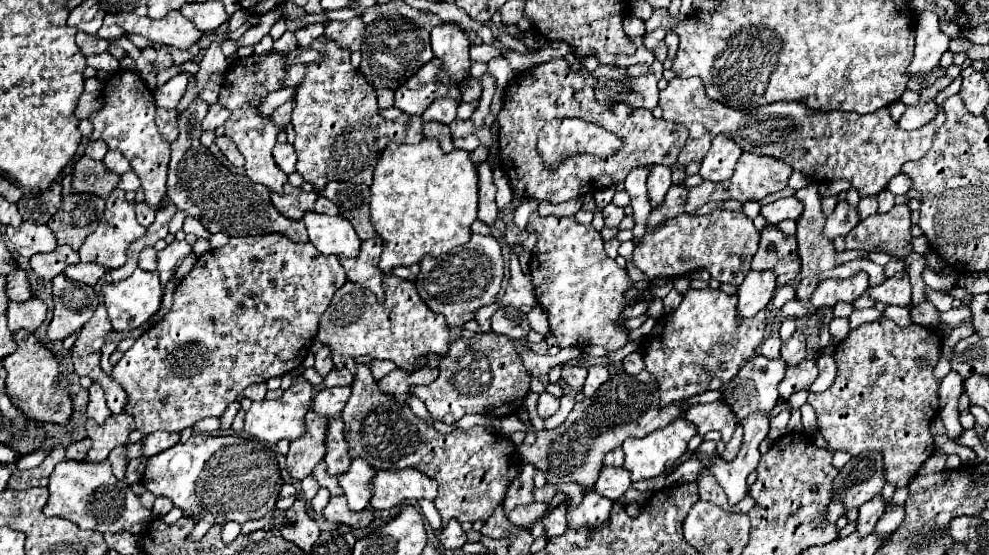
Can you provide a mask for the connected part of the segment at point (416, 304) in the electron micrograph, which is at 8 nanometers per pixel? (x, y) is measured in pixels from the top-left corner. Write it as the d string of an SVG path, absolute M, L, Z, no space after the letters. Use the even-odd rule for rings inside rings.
M387 275L383 281L385 303L379 305L371 291L361 289L359 285L347 281L333 297L329 309L319 321L317 339L323 345L329 345L333 351L333 363L337 369L343 369L349 357L369 355L373 359L389 359L399 369L415 371L421 357L431 353L447 355L449 351L449 327L443 315L431 313L427 303L419 297L411 281Z

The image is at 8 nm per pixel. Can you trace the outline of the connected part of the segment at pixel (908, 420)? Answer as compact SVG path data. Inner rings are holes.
M881 317L875 323L863 323L853 329L835 349L833 357L839 367L835 383L827 391L811 393L807 397L807 403L817 413L819 431L829 447L833 451L847 451L853 457L867 449L881 451L885 457L887 481L895 483L897 487L905 487L933 453L933 435L929 433L929 423L939 411L941 379L933 375L933 365L923 365L917 359L937 359L941 357L941 347L943 335L939 331L927 331L927 327L919 325L899 327L887 317Z

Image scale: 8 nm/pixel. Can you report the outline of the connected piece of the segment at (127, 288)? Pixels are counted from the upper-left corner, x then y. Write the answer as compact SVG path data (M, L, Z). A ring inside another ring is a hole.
M137 269L125 281L119 281L113 285L103 285L105 307L109 311L109 319L115 327L115 331L131 331L131 329L141 327L145 321L149 321L159 311L163 293L165 293L165 289L161 285L159 273L157 271L143 271L143 269Z

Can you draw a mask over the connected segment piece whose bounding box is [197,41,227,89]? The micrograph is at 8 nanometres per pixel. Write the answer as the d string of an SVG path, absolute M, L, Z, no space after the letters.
M215 41L215 43L211 43L209 49L205 49L205 55L203 55L199 67L201 67L199 73L197 73L197 85L199 85L199 89L205 87L205 83L209 81L211 73L227 69L227 59L221 53L221 41Z

